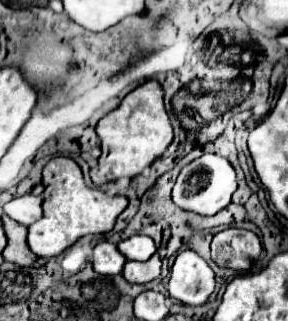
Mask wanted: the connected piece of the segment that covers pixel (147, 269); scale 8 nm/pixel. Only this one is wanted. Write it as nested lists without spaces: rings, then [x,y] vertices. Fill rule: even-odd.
[[[153,254],[145,262],[125,262],[123,278],[131,284],[147,284],[155,280],[161,274],[161,258],[159,254]]]

